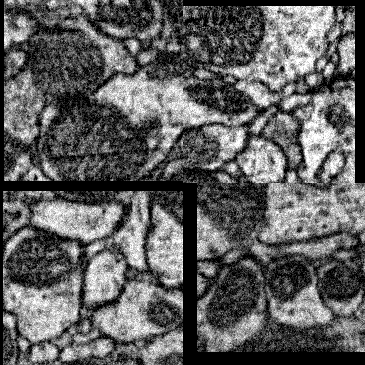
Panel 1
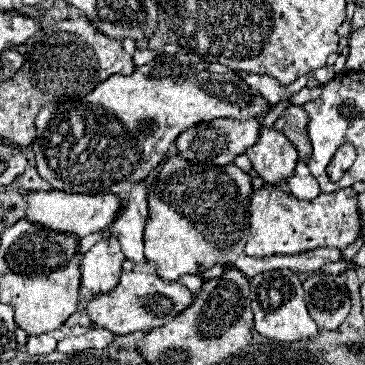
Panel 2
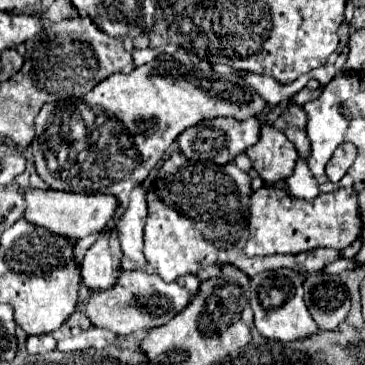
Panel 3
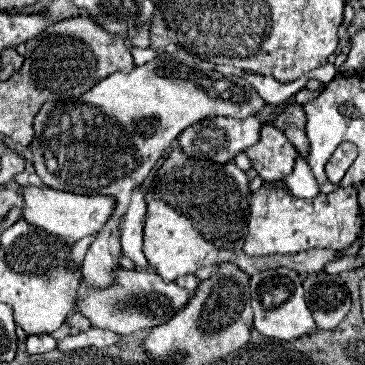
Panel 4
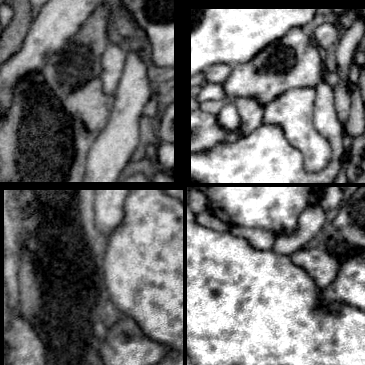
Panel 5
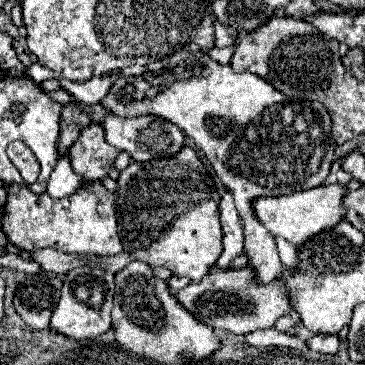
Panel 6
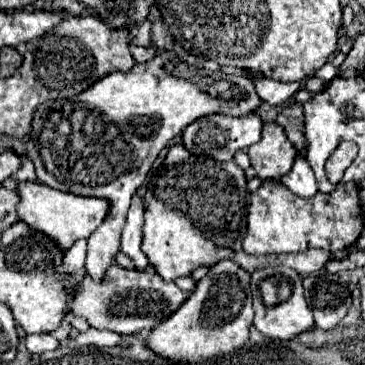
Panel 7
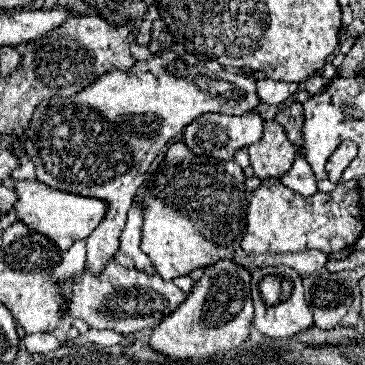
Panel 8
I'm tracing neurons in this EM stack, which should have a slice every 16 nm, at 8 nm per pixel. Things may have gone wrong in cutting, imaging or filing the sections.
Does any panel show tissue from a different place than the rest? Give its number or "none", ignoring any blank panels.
5

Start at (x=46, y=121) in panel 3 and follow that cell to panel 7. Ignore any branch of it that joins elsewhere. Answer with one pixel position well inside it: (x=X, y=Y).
(x=101, y=144)

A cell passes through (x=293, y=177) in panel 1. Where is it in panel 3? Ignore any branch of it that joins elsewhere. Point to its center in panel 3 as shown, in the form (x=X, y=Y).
(x=301, y=184)

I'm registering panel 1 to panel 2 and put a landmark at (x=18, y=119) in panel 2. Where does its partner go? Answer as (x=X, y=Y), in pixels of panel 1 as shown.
(x=21, y=117)

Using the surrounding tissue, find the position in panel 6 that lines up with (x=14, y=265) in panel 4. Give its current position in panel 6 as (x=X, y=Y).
(x=350, y=265)

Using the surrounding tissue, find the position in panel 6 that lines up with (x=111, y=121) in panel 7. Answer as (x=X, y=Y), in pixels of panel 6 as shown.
(x=253, y=121)

